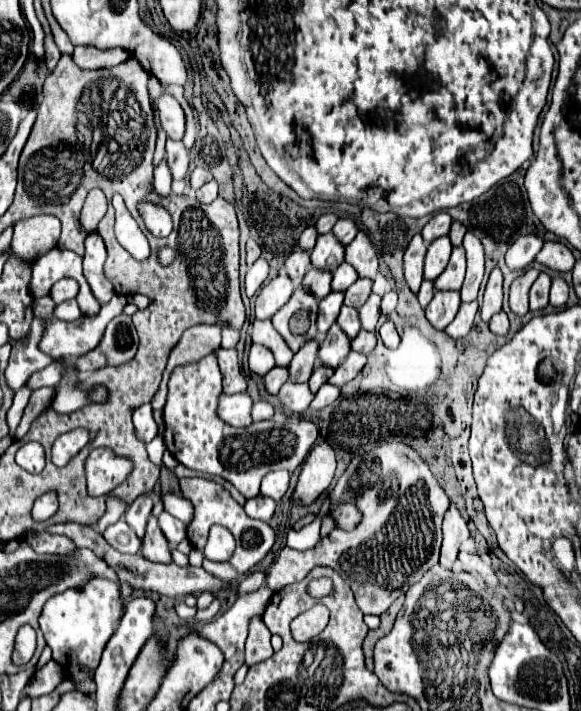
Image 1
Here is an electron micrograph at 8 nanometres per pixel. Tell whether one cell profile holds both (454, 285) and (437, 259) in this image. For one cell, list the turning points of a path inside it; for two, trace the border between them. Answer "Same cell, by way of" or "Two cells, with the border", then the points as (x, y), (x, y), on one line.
Two cells, with the border (434, 282), (442, 274), (442, 271), (444, 271), (444, 269), (446, 269), (446, 267), (448, 266), (453, 247)

